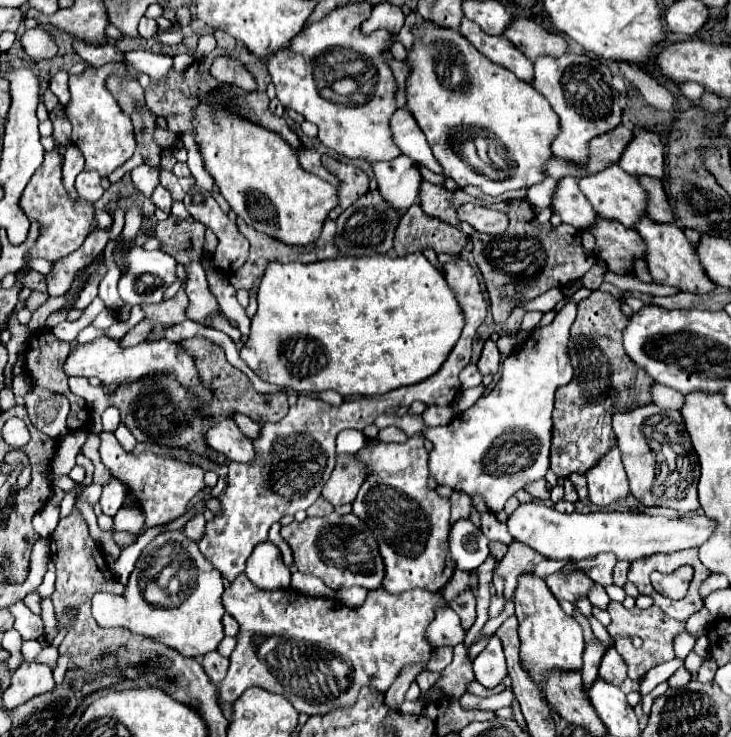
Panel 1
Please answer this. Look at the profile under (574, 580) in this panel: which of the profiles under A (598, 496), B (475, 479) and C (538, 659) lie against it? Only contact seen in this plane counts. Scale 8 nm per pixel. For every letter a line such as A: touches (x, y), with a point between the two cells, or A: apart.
A: apart
B: apart
C: touches (551, 590)

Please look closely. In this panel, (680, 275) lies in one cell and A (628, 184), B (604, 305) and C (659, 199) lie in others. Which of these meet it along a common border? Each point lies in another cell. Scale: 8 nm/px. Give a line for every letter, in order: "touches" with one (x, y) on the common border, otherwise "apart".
A: touches (639, 220)
B: apart
C: touches (657, 222)

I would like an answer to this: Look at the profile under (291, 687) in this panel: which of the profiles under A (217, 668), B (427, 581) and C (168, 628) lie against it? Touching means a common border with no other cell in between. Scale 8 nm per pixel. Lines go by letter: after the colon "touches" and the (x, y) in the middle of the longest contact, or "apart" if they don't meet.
A: touches (226, 673)
B: touches (409, 590)
C: touches (221, 601)

